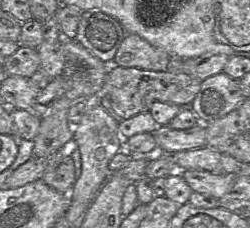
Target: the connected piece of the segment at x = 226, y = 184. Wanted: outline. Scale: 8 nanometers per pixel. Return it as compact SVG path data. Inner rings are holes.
M183 170L181 175L193 191L216 199L233 191L234 176L216 175L203 170Z

